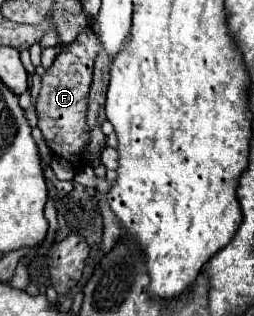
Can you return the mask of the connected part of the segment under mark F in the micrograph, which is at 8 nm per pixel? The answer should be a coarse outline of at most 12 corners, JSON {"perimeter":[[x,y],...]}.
{"perimeter":[[91,29],[41,77],[37,127],[49,149],[81,165],[93,61]]}

